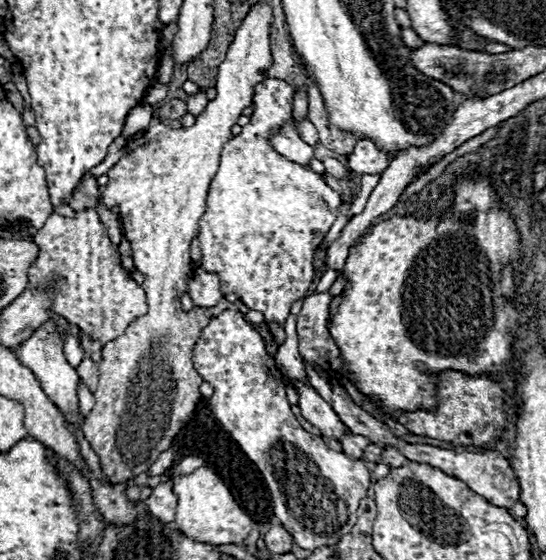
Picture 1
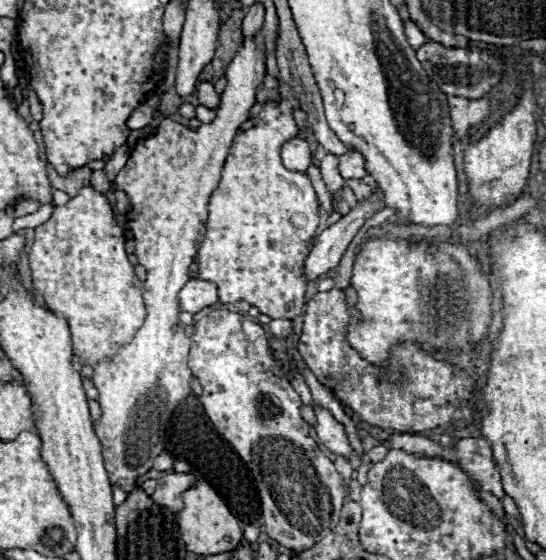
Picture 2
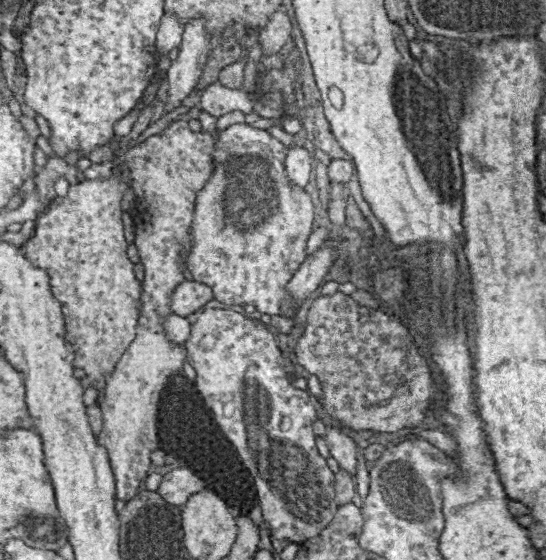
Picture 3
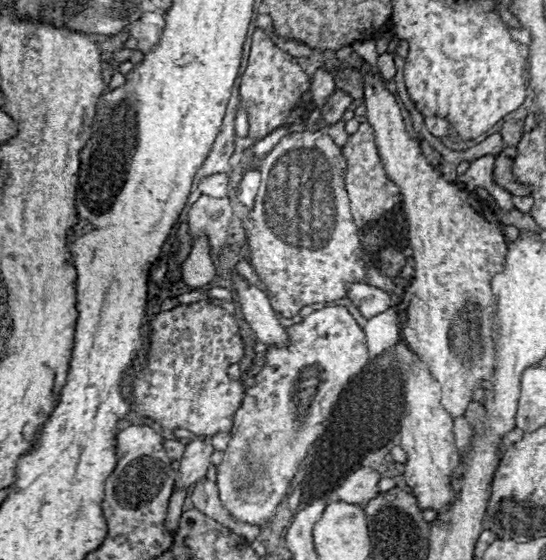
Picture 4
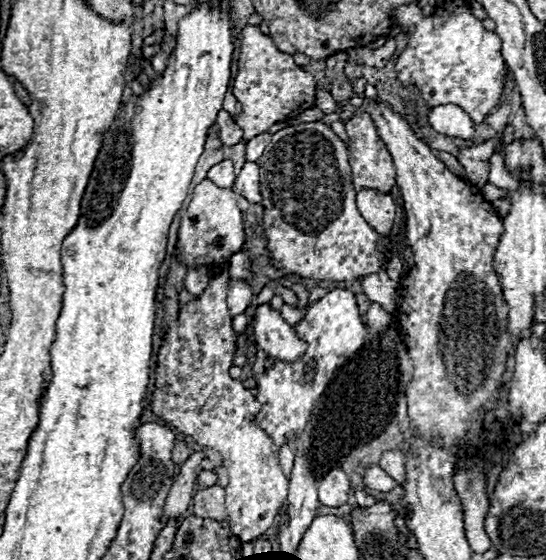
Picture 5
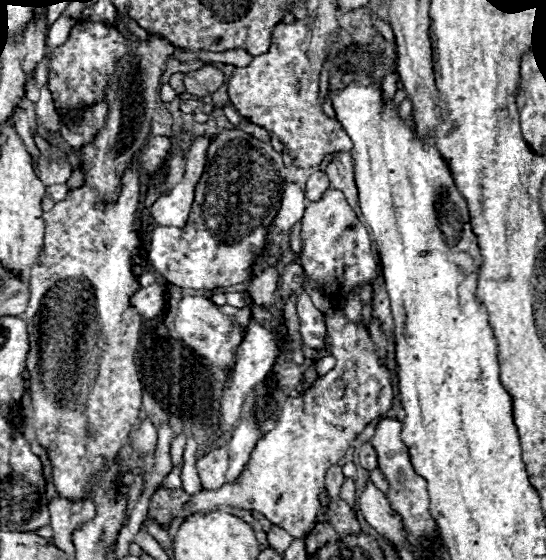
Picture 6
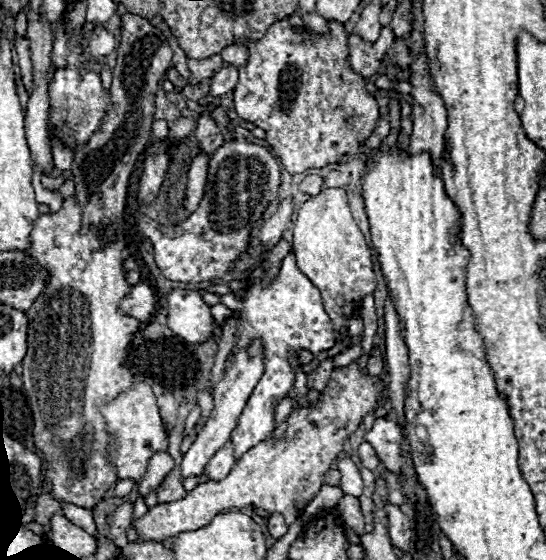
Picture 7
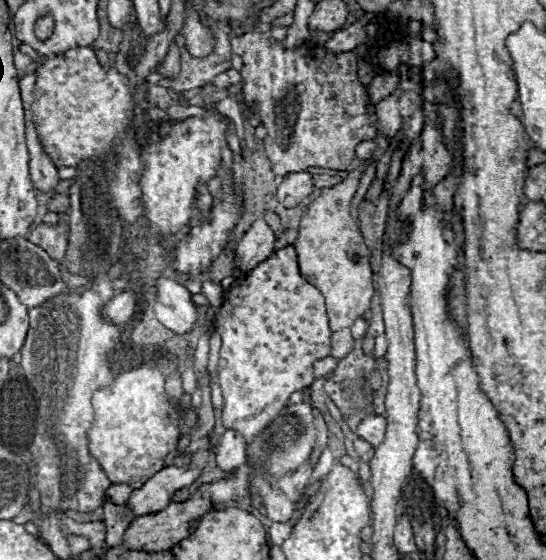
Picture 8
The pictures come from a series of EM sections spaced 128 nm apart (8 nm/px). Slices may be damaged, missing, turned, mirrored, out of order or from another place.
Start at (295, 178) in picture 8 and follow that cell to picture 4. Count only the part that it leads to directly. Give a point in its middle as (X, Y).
(215, 187)

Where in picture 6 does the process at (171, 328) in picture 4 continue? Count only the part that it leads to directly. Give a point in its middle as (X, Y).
(288, 470)

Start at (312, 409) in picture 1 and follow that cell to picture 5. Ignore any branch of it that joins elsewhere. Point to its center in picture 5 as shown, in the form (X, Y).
(177, 500)

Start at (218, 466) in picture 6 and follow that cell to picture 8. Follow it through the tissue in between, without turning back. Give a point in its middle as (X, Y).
(232, 450)

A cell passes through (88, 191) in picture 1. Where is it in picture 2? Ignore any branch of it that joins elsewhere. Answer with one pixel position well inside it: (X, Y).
(77, 179)

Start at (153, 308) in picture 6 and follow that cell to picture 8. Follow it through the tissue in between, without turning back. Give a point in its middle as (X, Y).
(119, 311)

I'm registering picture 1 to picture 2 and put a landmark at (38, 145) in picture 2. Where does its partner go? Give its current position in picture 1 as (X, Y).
(31, 150)

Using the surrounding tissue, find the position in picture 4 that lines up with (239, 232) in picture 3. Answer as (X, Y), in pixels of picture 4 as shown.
(307, 239)

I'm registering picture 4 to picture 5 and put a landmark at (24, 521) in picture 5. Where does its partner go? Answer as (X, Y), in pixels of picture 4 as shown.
(13, 503)

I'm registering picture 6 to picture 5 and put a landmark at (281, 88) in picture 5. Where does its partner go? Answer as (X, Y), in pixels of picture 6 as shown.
(265, 87)

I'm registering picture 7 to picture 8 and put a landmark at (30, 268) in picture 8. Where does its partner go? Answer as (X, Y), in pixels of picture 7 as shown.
(30, 268)

